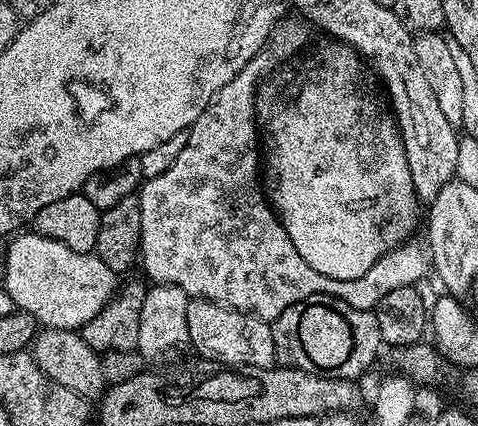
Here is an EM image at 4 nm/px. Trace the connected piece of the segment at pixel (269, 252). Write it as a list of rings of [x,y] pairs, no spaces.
[[[292,17],[286,22],[284,19],[274,29],[266,49],[260,50],[236,76],[219,88],[199,120],[189,127],[187,144],[183,152],[175,156],[175,164],[171,164],[163,176],[150,178],[140,187],[143,224],[139,262],[142,267],[145,265],[144,277],[153,278],[149,280],[154,283],[178,286],[190,298],[206,298],[208,302],[242,310],[245,314],[254,314],[256,318],[278,318],[284,310],[291,308],[291,304],[299,304],[299,300],[307,300],[307,296],[316,294],[330,294],[351,304],[351,308],[376,311],[387,292],[395,292],[395,288],[404,286],[417,286],[420,278],[430,273],[431,262],[426,251],[422,247],[420,250],[417,246],[402,244],[389,250],[375,265],[367,268],[359,280],[331,280],[315,272],[315,268],[311,268],[311,264],[307,264],[307,260],[295,252],[295,244],[289,242],[287,232],[270,206],[259,177],[257,87],[282,63],[298,55],[295,53],[309,38],[310,27],[300,17]]]

